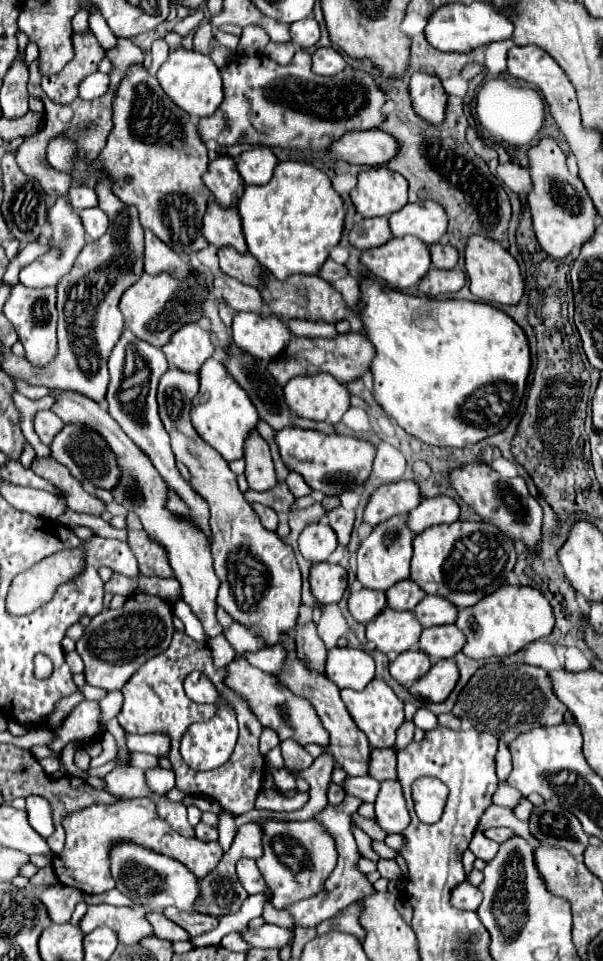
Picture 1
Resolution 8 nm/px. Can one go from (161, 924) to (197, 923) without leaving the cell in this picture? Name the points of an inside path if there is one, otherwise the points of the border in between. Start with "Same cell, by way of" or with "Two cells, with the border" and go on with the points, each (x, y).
Two cells, with the border (165, 912), (166, 915), (173, 922), (175, 922), (175, 924), (178, 924), (179, 926), (181, 926), (181, 928), (184, 928), (189, 933), (190, 939)

